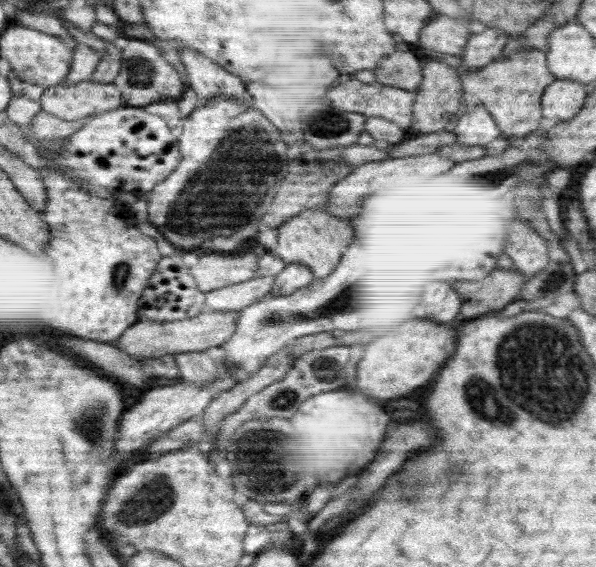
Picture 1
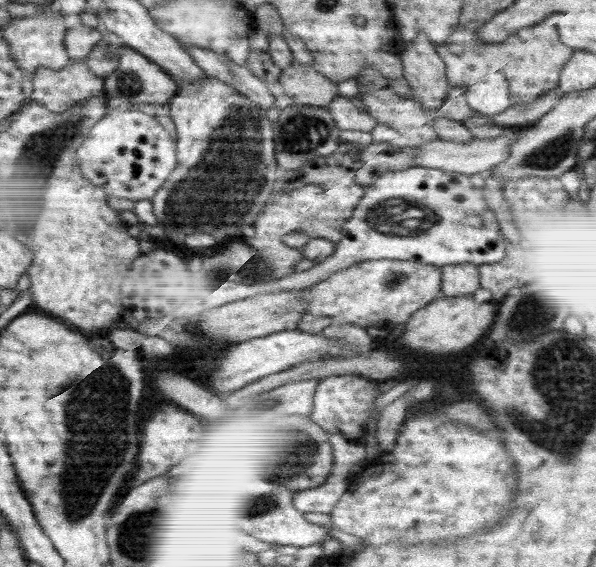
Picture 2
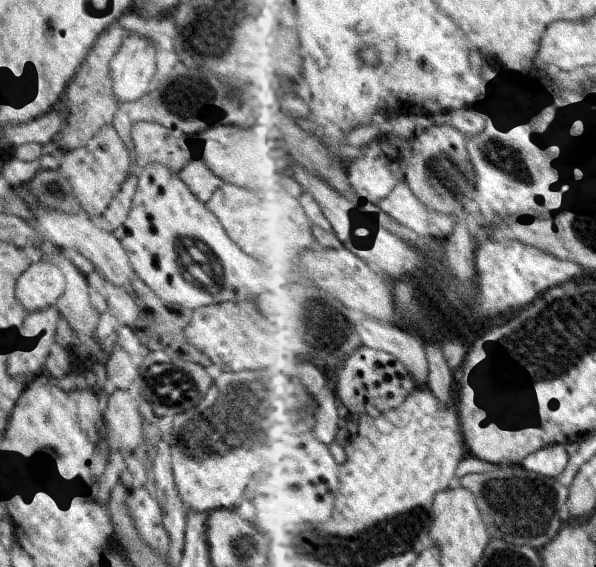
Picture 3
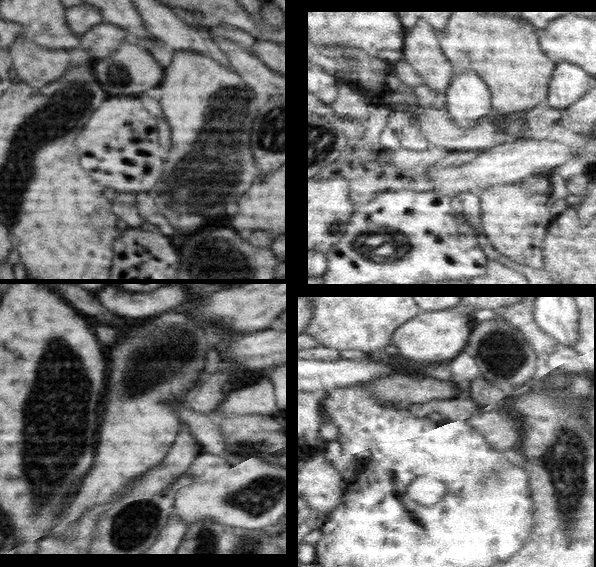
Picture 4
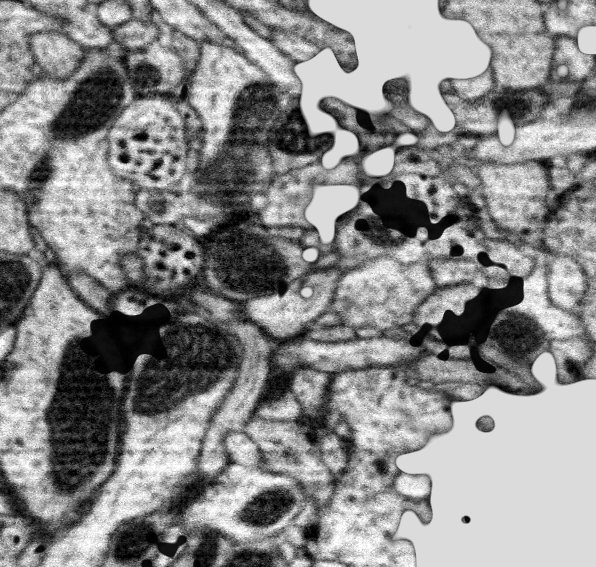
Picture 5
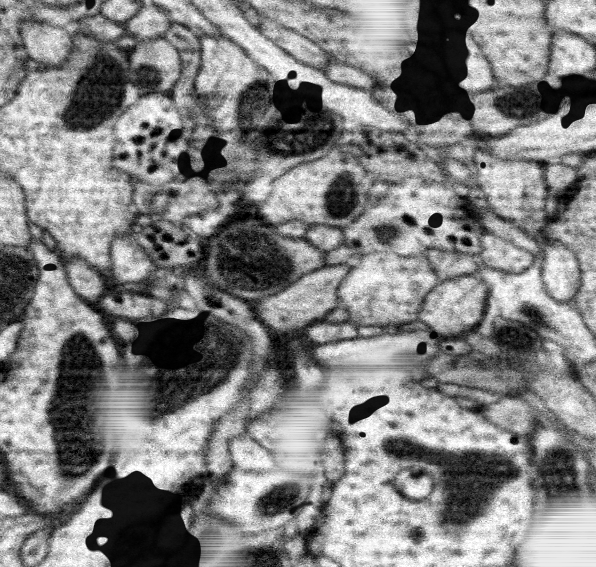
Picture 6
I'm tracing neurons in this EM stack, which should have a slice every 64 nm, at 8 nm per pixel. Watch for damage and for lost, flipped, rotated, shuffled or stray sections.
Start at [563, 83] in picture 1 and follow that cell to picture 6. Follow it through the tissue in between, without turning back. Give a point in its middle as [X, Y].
[571, 56]

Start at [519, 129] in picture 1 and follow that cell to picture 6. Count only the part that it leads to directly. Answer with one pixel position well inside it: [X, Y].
[499, 8]

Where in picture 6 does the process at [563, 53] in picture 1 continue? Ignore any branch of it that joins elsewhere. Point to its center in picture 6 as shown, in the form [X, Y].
[577, 11]

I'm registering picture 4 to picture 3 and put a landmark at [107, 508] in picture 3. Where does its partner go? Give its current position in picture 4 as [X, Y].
[236, 0]

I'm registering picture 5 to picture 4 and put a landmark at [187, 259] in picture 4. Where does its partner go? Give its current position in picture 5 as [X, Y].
[213, 258]

